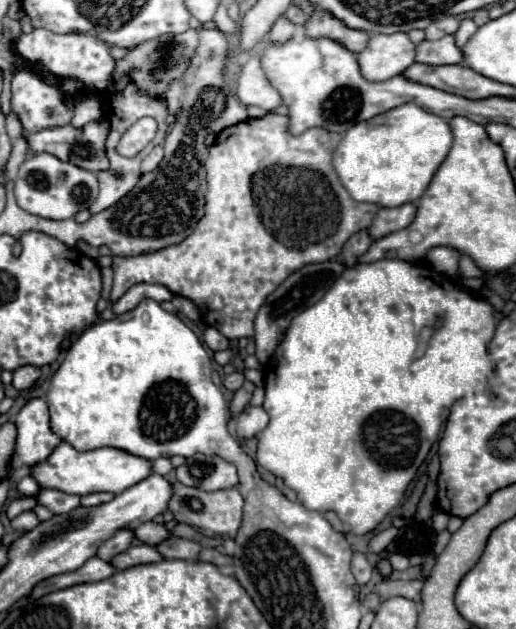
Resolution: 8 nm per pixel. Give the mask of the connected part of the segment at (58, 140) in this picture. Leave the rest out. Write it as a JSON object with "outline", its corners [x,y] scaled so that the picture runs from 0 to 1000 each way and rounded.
{"outline":[[[194,188],[194,191],[171,194],[159,203],[128,197],[128,200],[101,200],[101,203],[78,207],[66,213],[54,213],[54,226],[70,245],[97,242],[124,258],[136,258],[136,261],[155,264],[155,267],[174,270],[174,273],[194,273],[194,270],[213,267],[213,258],[205,251],[205,213],[213,213],[213,200],[205,200],[205,191]]]}

